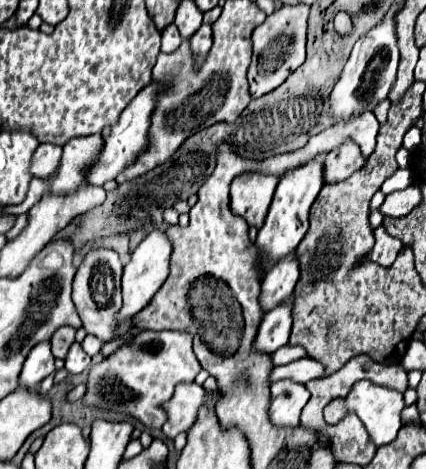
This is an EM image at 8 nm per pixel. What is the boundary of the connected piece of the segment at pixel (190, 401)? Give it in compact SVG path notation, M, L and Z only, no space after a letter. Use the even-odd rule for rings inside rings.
M190 383L188 389L180 387L178 397L174 397L168 405L164 405L168 409L168 421L164 423L162 431L168 439L176 439L178 433L188 431L194 421L198 419L198 411L202 405L206 405L208 409L214 409L218 399L220 399L220 389L208 391L198 383ZM182 395L182 397L180 397Z

